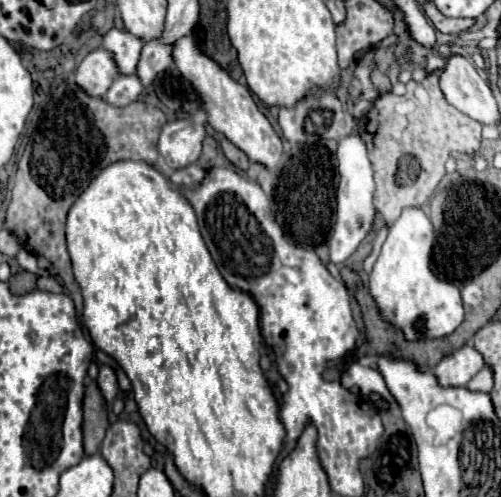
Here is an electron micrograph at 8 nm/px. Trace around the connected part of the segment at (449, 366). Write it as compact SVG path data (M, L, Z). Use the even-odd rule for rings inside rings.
M464 345L446 355L434 367L434 375L442 385L466 385L484 365L484 357L472 345Z

